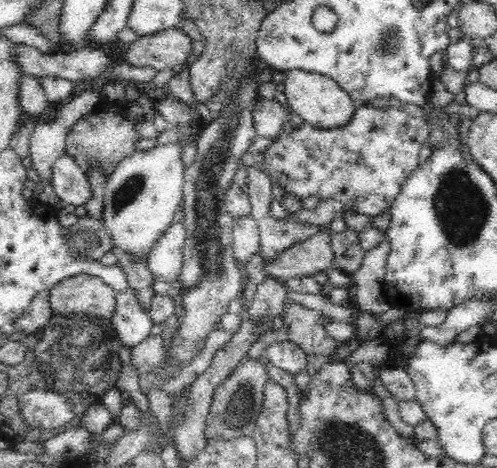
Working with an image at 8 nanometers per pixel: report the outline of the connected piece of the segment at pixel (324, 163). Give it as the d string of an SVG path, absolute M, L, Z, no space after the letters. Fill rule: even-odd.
M359 104L352 113L352 116L349 118L349 121L341 127L331 128L331 129L322 129L312 124L304 121L301 126L293 128L291 133L280 132L276 138L273 140L272 144L264 150L264 160L263 168L265 168L265 173L271 179L271 182L279 182L280 186L284 189L284 194L293 194L298 198L308 198L308 196L319 196L321 200L337 200L345 204L345 211L358 212L360 214L378 216L378 214L384 214L386 210L390 209L393 205L394 199L397 197L397 194L401 191L404 181L408 178L409 174L412 174L412 171L415 168L418 168L418 155L422 150L424 143L428 141L429 132L428 124L418 117L414 117L409 113L406 113L404 109L396 109L395 107L390 107L386 110L374 108L368 105Z

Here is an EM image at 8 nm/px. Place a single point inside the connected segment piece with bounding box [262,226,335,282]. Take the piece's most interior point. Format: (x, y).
(315, 254)

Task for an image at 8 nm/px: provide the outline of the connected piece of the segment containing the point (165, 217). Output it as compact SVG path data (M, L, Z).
M185 142L158 143L150 150L124 157L109 174L100 220L110 231L112 244L122 251L146 261L156 239L174 220L176 210L183 204L185 166L182 154L186 146Z

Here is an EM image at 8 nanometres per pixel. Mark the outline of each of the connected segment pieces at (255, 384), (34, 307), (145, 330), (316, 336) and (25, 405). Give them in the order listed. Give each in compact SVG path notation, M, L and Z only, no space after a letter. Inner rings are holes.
M244 359L237 368L232 370L228 380L214 390L212 405L207 417L207 428L204 432L206 442L218 437L223 439L236 438L242 435L253 436L258 416L263 410L264 392L269 382L266 366L259 359Z
M40 291L35 294L26 310L15 320L16 331L22 334L32 334L42 329L51 320L52 307L49 301L50 291Z
M129 286L116 293L112 325L123 346L132 350L134 346L138 346L148 338L153 322L149 314L144 311L136 289Z
M285 300L279 323L287 328L289 341L300 346L307 355L321 354L330 357L345 343L338 343L326 335L324 325L330 321L320 311L308 309Z
M32 390L20 400L22 419L40 430L56 430L74 418L74 406L62 393L54 390Z

